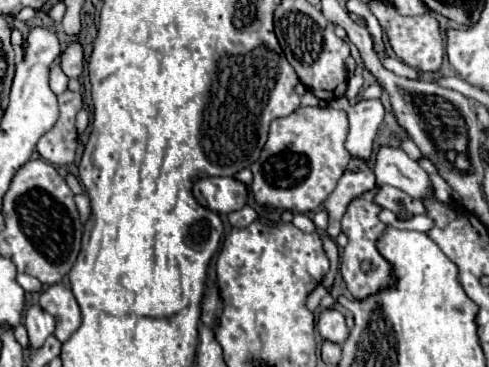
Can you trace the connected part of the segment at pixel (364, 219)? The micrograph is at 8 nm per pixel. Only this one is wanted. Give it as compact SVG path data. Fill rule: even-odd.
M375 187L373 191L357 197L351 201L351 205L347 207L347 213L343 217L343 233L349 237L349 243L347 247L343 249L343 259L341 259L341 273L343 273L343 279L347 283L347 289L357 297L367 297L369 293L375 293L377 289L383 289L383 287L389 287L393 285L393 277L391 277L391 269L389 269L389 263L377 253L377 247L375 247L375 241L377 237L383 233L385 225L379 221L379 211L381 207L377 207L373 203L373 197L375 193L379 191L379 187Z

